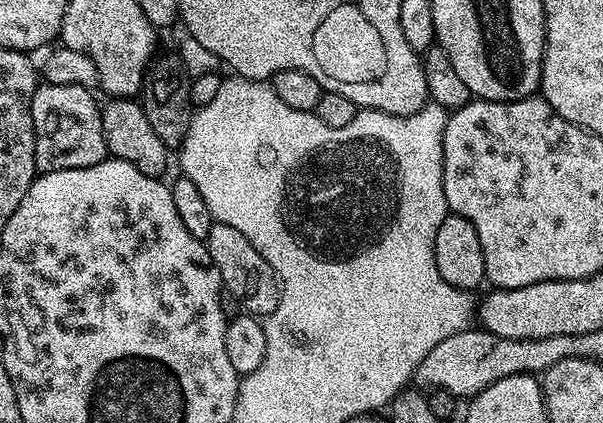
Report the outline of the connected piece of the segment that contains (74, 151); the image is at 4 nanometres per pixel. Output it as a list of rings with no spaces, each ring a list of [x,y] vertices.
[[[41,84],[32,97],[32,122],[34,123],[34,151],[36,168],[40,173],[70,171],[94,167],[94,163],[109,156],[102,135],[101,106],[96,105],[93,90],[77,85]]]

